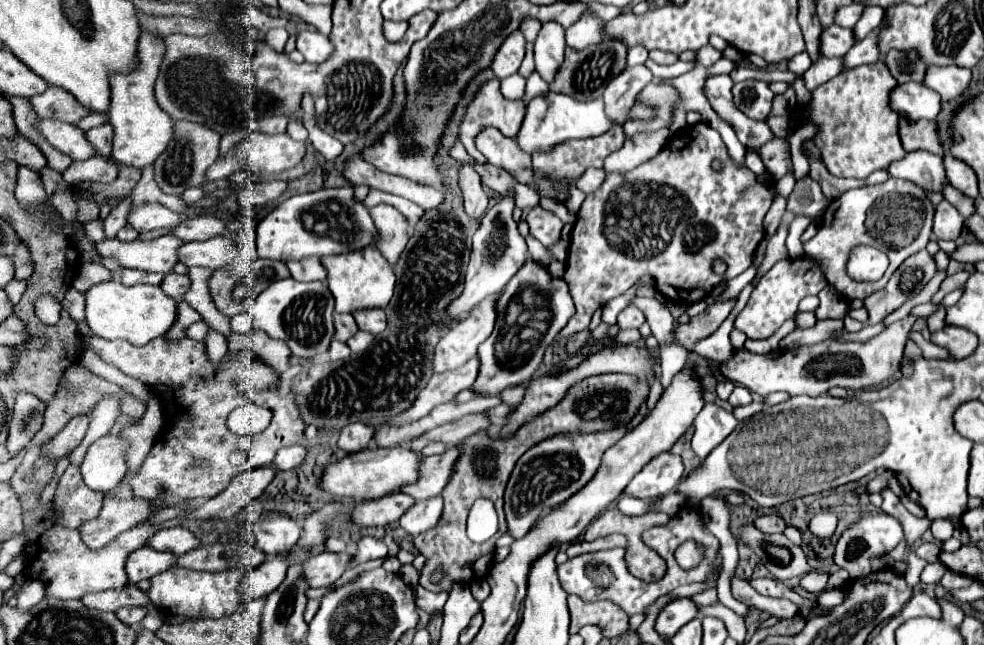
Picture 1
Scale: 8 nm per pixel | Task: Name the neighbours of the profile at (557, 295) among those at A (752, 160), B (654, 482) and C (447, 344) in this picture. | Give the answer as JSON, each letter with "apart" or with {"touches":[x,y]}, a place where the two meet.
{"A":"apart","B":"apart","C":{"touches":[493,325]}}

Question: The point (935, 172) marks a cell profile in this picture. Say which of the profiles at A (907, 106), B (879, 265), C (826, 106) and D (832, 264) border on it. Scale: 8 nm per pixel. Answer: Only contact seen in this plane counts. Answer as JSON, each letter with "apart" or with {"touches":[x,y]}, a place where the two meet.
{"A":"apart","B":"apart","C":{"touches":[896,160]},"D":{"touches":[910,180]}}

